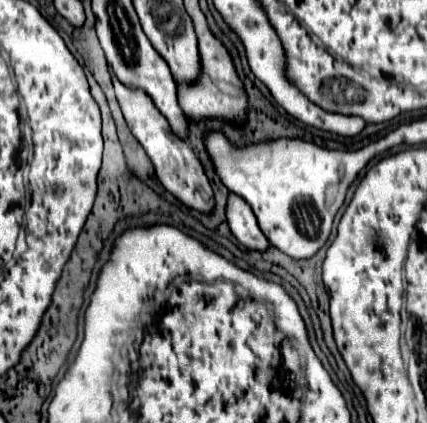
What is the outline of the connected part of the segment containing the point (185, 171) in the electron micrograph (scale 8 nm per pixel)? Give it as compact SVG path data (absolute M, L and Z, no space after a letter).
M110 68L110 76L112 76L112 84L114 84L118 104L124 112L126 122L128 122L128 128L134 134L134 138L142 144L148 158L152 160L152 164L156 168L156 176L162 182L162 186L168 192L172 192L186 206L208 214L214 206L212 188L210 188L210 182L204 174L200 160L196 158L196 154L192 152L188 142L184 142L182 138L174 136L174 132L170 132L170 124L166 124L166 118L158 112L158 108L154 108L154 102L148 100L146 94L140 88L126 88L126 84L122 84L120 80L114 80L112 68Z

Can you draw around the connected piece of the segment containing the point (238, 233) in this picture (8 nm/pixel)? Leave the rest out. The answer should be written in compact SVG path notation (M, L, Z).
M228 194L226 220L228 220L228 226L230 226L232 234L236 236L236 240L240 244L244 244L246 248L266 250L270 246L270 242L266 240L266 236L262 234L262 230L256 224L256 216L254 216L250 204L246 204L246 200L242 200L238 194Z

